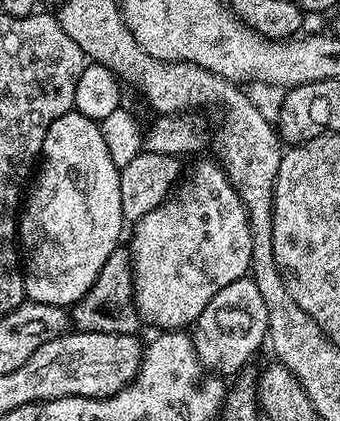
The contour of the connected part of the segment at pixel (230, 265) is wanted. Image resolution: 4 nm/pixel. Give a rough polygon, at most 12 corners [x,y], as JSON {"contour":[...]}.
{"contour":[[200,160],[131,229],[136,311],[184,328],[252,266],[248,215]]}

